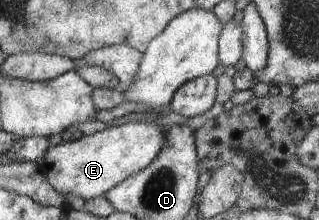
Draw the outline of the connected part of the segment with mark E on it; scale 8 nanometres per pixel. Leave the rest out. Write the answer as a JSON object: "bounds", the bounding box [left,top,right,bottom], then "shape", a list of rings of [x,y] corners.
{"bounds":[39,121,168,201],"shape":[[[132,121],[84,136],[80,140],[57,142],[39,164],[60,194],[72,193],[91,201],[150,167],[162,155],[166,143],[168,137],[162,124]]]}

